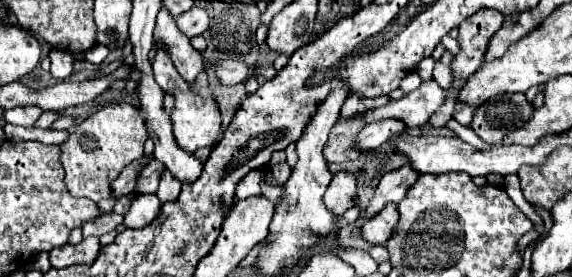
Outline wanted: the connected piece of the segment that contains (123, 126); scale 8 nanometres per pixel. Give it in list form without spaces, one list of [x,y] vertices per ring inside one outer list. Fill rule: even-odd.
[[[121,102],[121,104],[109,104],[109,106],[101,108],[99,112],[91,114],[87,120],[83,120],[77,126],[73,126],[69,140],[61,144],[61,160],[63,160],[63,166],[65,166],[65,184],[67,184],[67,190],[73,196],[85,196],[85,198],[91,198],[95,202],[99,202],[103,198],[109,198],[111,196],[111,186],[119,178],[119,172],[131,160],[137,160],[137,158],[143,156],[143,144],[145,144],[145,140],[147,140],[145,122],[143,122],[139,110],[135,106],[131,106],[131,104],[125,104],[125,102]]]

